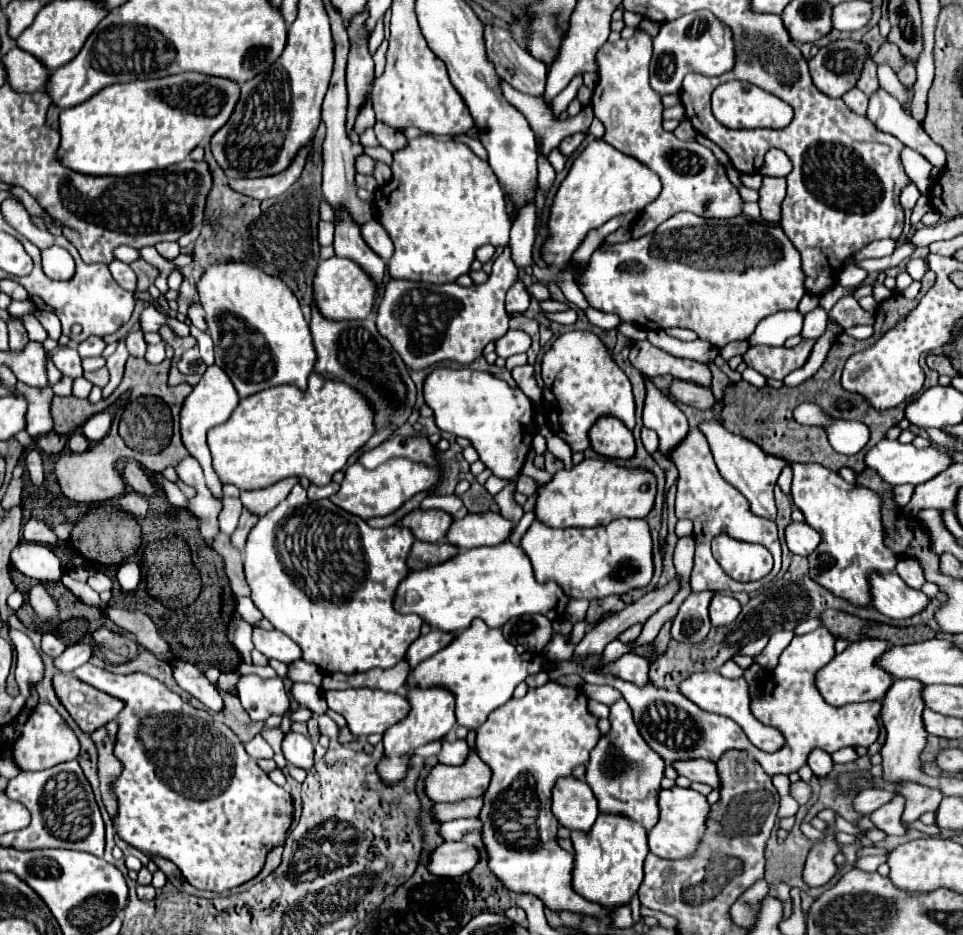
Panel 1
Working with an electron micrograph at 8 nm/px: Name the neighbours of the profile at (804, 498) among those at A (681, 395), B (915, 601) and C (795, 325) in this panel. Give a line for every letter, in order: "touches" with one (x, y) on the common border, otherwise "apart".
A: apart
B: touches (870, 585)
C: apart

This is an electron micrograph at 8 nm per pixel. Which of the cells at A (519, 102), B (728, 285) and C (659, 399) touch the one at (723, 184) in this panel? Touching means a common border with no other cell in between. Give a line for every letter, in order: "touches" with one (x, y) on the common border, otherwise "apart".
A: touches (592, 110)
B: touches (691, 213)
C: apart

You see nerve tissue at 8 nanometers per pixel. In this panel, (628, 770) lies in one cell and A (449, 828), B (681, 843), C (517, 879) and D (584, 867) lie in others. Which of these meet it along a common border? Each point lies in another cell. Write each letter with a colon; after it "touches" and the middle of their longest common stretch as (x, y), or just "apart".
A: apart
B: touches (658, 811)
C: touches (592, 749)
D: touches (626, 816)

